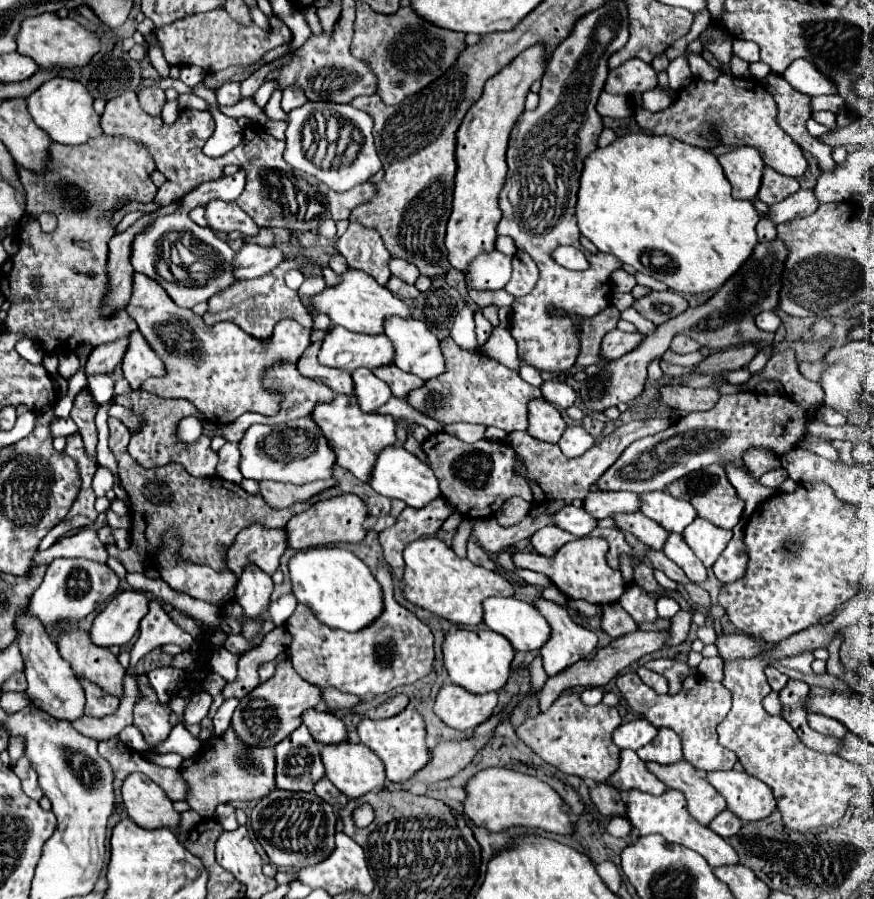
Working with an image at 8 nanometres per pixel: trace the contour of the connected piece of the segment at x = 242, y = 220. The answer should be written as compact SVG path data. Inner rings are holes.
M213 199L205 207L205 219L211 229L231 233L231 231L241 231L245 235L255 235L259 227L249 219L245 211L237 207L237 203L225 203L219 199Z

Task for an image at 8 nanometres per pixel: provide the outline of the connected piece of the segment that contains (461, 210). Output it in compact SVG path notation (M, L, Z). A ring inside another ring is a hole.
M535 45L515 57L507 67L503 67L495 77L491 77L485 85L485 91L479 101L467 111L459 131L457 131L457 175L455 175L455 199L453 211L447 223L445 247L449 263L465 271L469 261L481 253L489 253L495 249L495 227L501 219L501 209L497 203L499 191L505 185L507 163L505 151L509 133L523 113L523 103L533 81L541 79L545 69L545 49Z

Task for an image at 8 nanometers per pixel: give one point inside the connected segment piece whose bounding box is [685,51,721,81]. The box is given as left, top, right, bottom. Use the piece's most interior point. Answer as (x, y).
(700, 68)

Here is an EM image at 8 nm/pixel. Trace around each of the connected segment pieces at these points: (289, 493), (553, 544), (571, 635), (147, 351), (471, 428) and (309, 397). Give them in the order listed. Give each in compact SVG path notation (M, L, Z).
M337 479L319 480L300 486L277 483L277 481L259 481L259 489L265 503L269 503L275 509L285 509L293 503L303 503L311 499L313 495L319 495L325 489L335 487L335 485L337 485Z
M559 527L539 529L531 537L531 545L535 547L535 551L545 557L553 557L553 551L559 551L569 541L575 541L575 535L569 535L567 531L561 531Z
M539 597L535 601L535 607L543 613L543 617L551 625L551 637L549 641L541 647L541 657L543 657L543 667L549 677L559 675L573 663L585 659L587 655L593 653L597 647L597 637L593 631L577 625L567 609Z
M139 331L129 335L129 347L123 357L123 375L131 389L139 389L147 377L165 375L165 365Z
M453 423L453 425L445 425L443 431L451 433L453 437L459 437L461 441L473 443L473 441L477 441L477 439L483 437L485 427L481 427L481 425L469 425L469 423Z
M277 363L267 369L265 385L281 393L281 409L277 413L281 423L311 415L315 403L333 401L335 397L335 393L323 383L303 377L295 363Z

